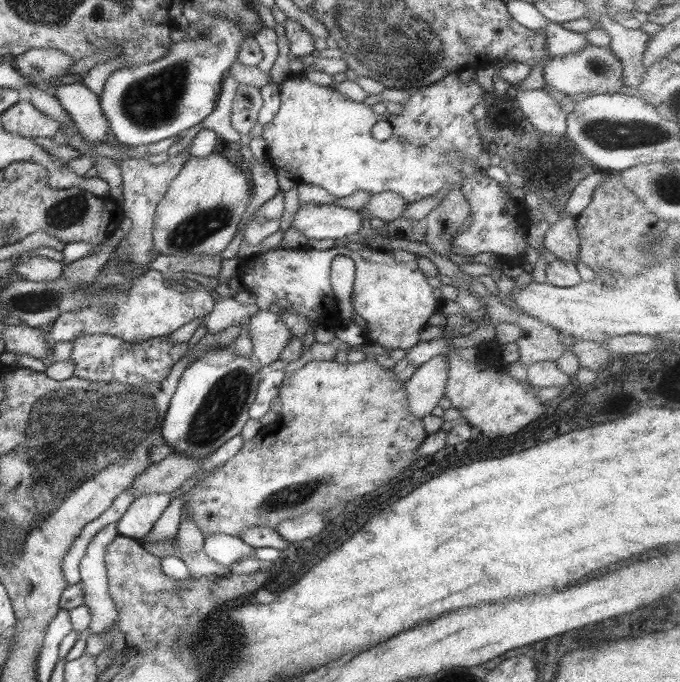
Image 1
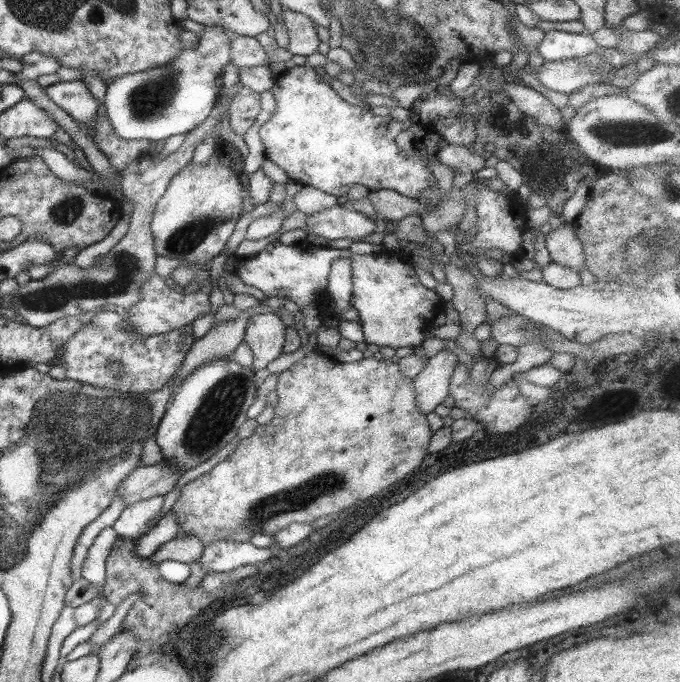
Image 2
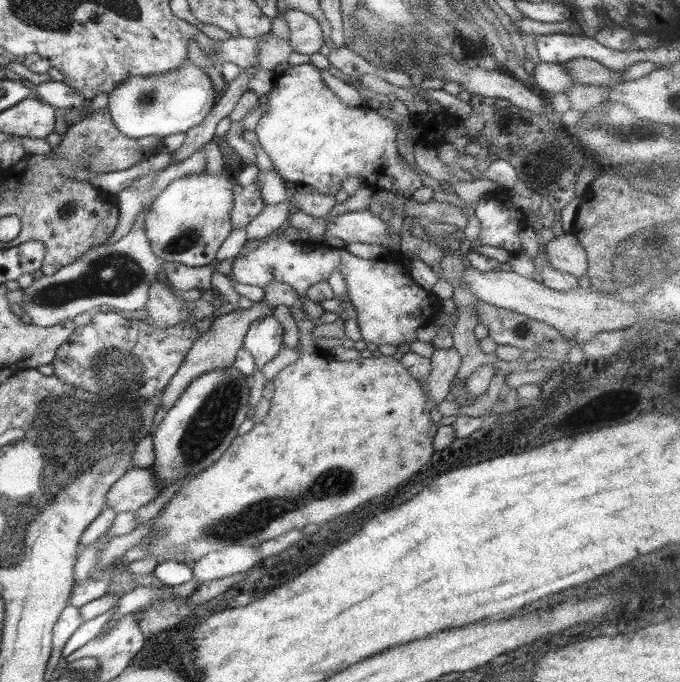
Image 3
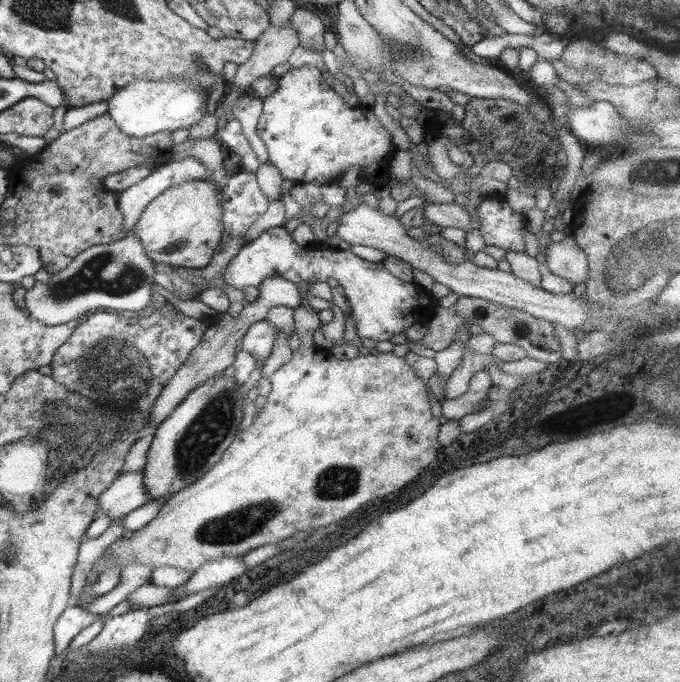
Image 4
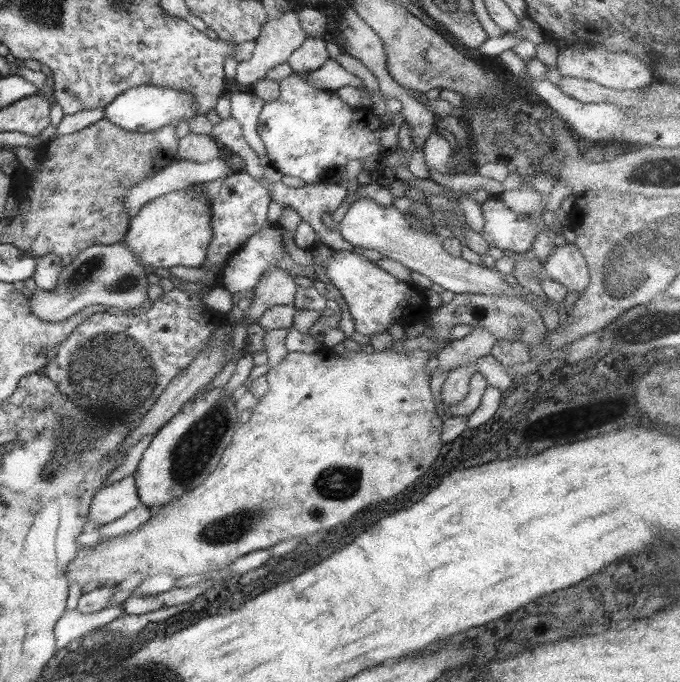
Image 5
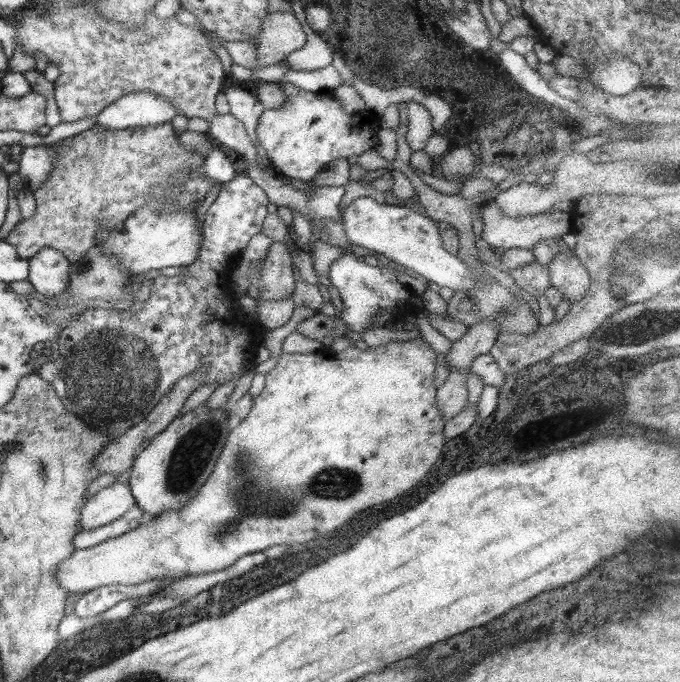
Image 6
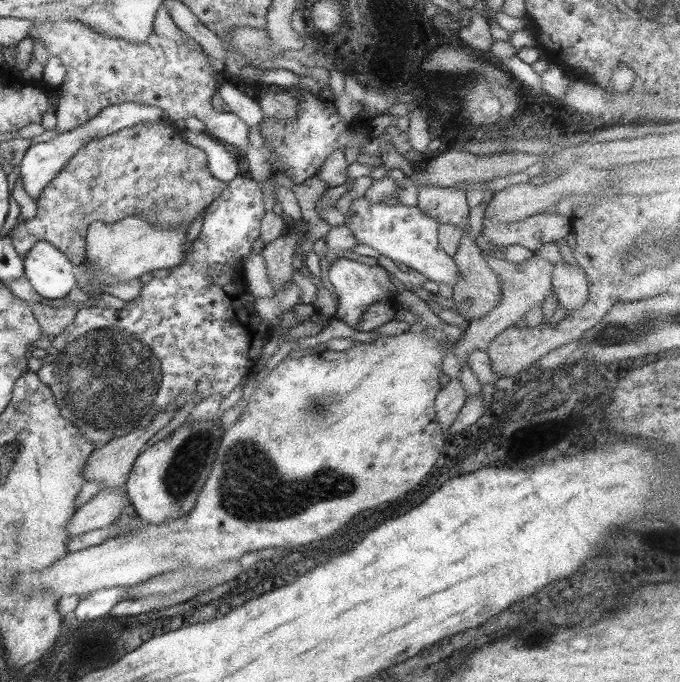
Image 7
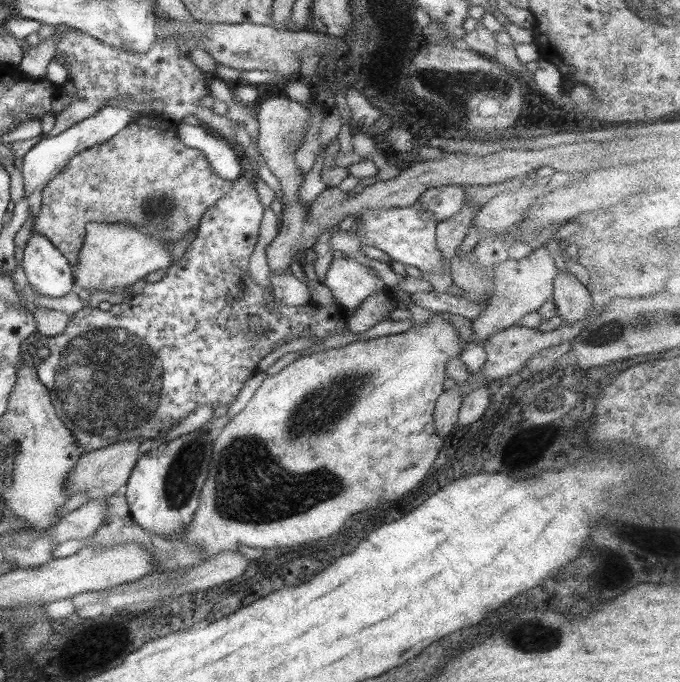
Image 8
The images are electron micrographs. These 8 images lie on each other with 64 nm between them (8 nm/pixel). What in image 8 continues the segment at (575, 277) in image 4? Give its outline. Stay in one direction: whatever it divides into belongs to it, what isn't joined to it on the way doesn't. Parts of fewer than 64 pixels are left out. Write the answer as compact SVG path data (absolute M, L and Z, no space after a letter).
M557 271L552 282L551 299L562 324L583 321L592 309L588 289L568 271Z

